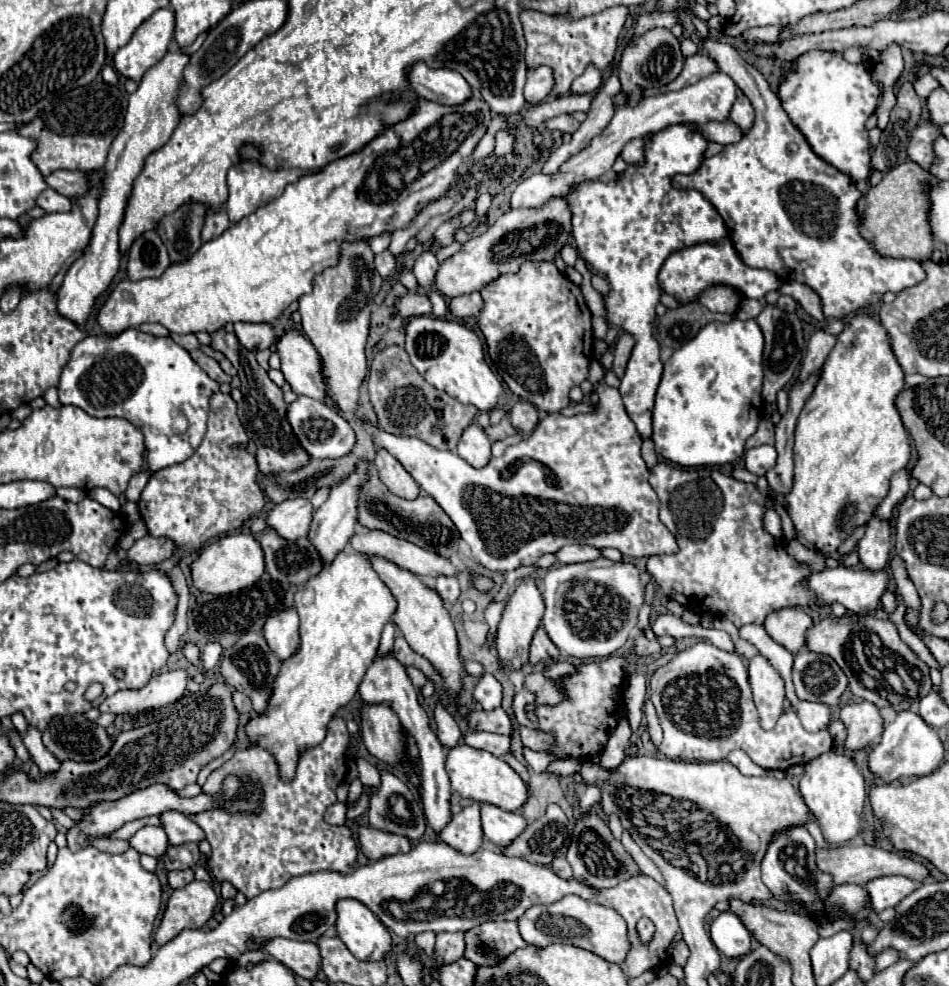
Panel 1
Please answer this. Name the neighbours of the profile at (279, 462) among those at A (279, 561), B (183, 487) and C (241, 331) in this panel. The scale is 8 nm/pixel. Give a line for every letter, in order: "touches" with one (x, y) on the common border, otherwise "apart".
A: apart
B: touches (241, 422)
C: touches (241, 344)

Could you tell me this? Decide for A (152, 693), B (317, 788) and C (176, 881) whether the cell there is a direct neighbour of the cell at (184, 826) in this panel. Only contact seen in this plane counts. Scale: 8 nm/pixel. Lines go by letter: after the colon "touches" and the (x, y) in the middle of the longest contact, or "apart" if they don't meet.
A: apart
B: touches (199, 826)
C: apart

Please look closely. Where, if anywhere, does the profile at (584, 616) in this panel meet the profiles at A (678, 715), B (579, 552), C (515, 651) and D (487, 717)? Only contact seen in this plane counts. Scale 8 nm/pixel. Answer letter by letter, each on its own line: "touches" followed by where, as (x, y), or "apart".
A: apart
B: touches (580, 562)
C: touches (544, 608)
D: apart

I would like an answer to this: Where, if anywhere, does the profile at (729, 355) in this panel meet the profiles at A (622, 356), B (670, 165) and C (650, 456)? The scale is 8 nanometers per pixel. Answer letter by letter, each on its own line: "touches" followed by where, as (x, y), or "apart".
A: apart
B: touches (654, 399)
C: touches (654, 447)

